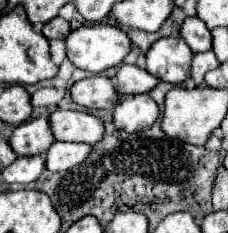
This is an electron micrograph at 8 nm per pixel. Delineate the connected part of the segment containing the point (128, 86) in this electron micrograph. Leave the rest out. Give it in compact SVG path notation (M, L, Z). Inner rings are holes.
M122 65L116 73L116 93L118 95L136 95L148 93L158 85L158 79L152 77L146 69L136 65Z

